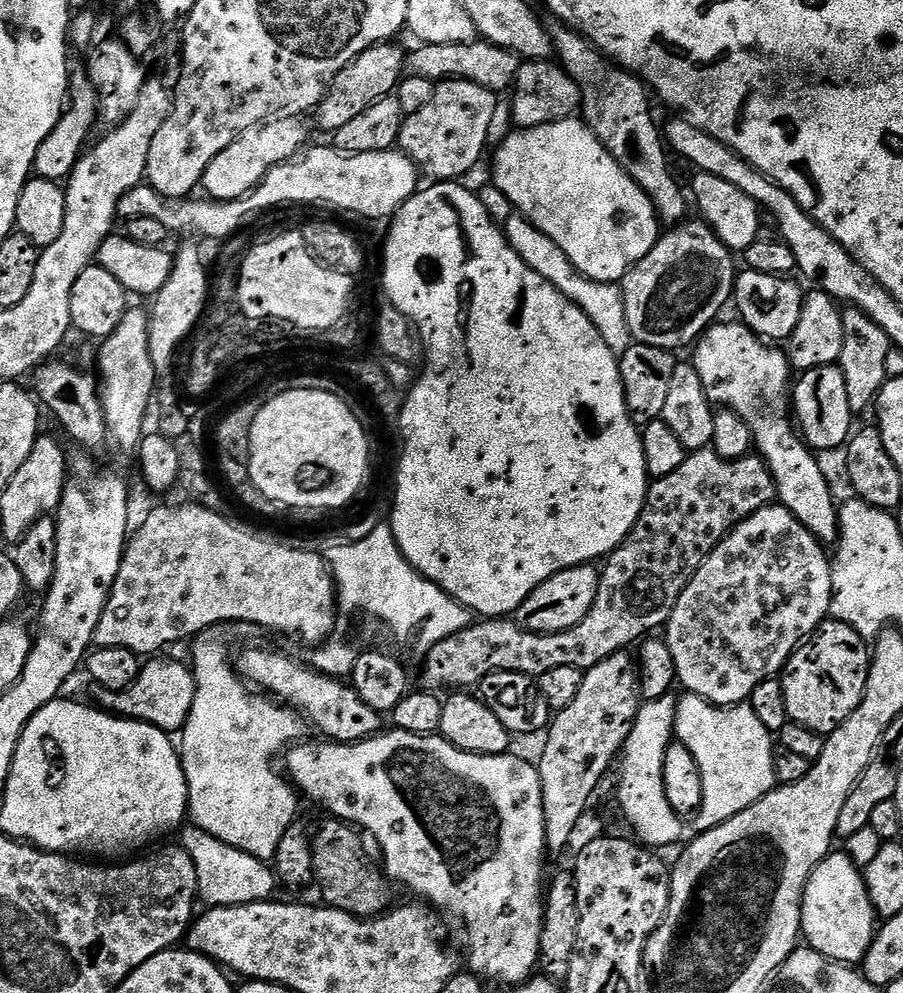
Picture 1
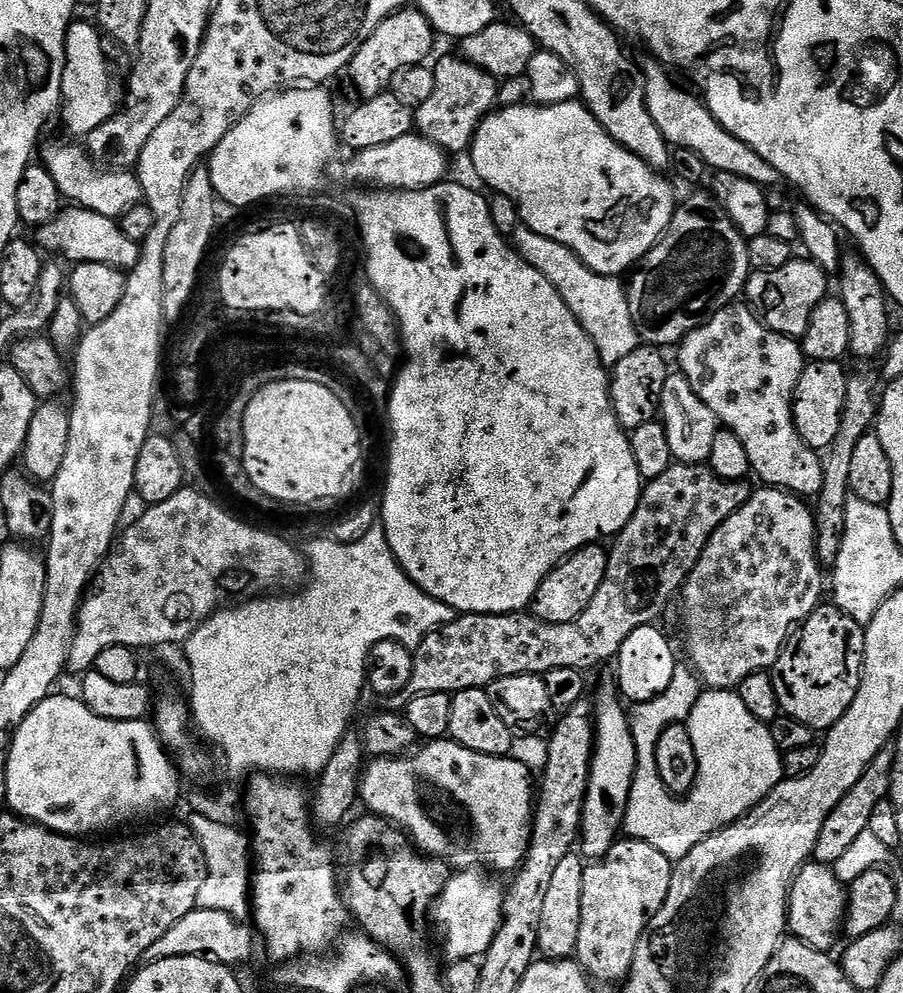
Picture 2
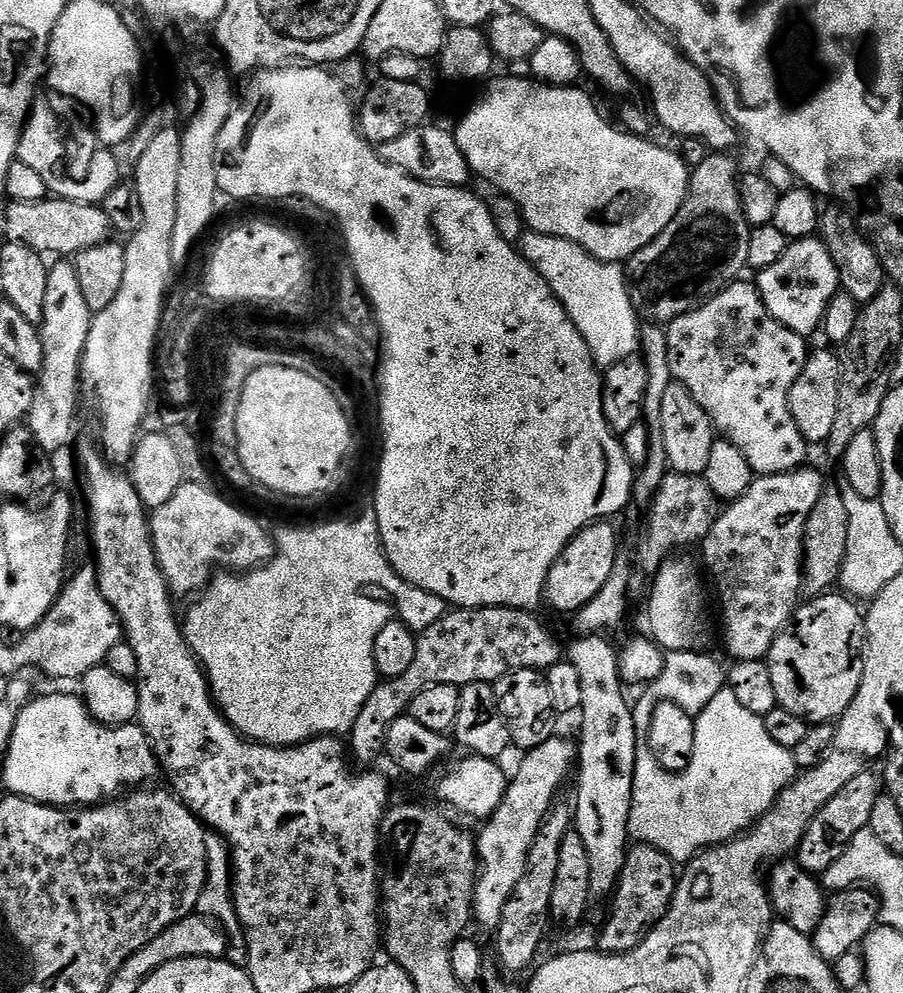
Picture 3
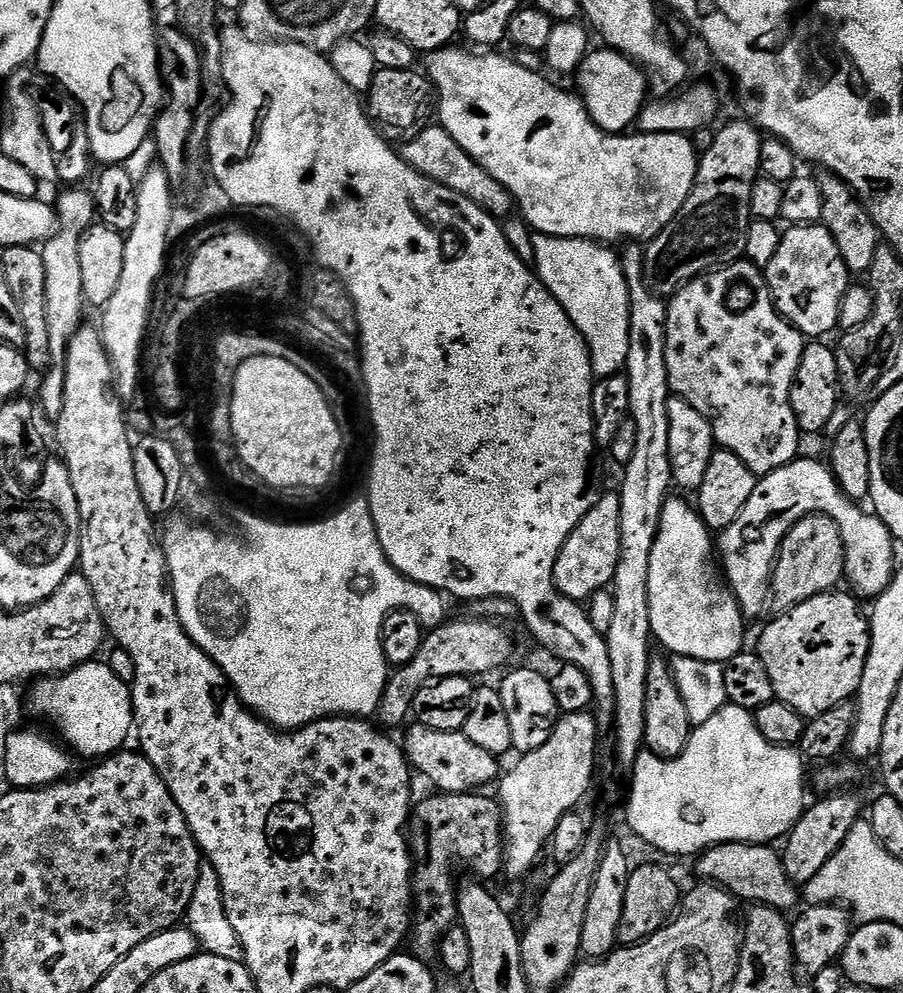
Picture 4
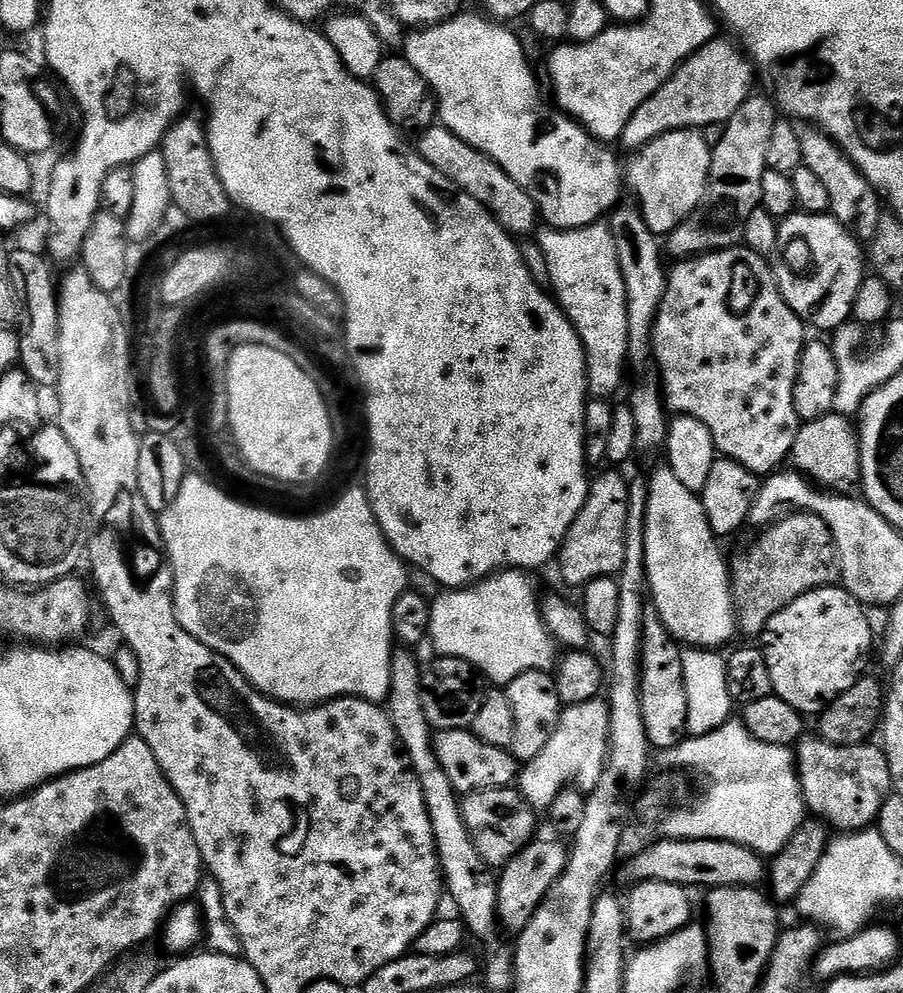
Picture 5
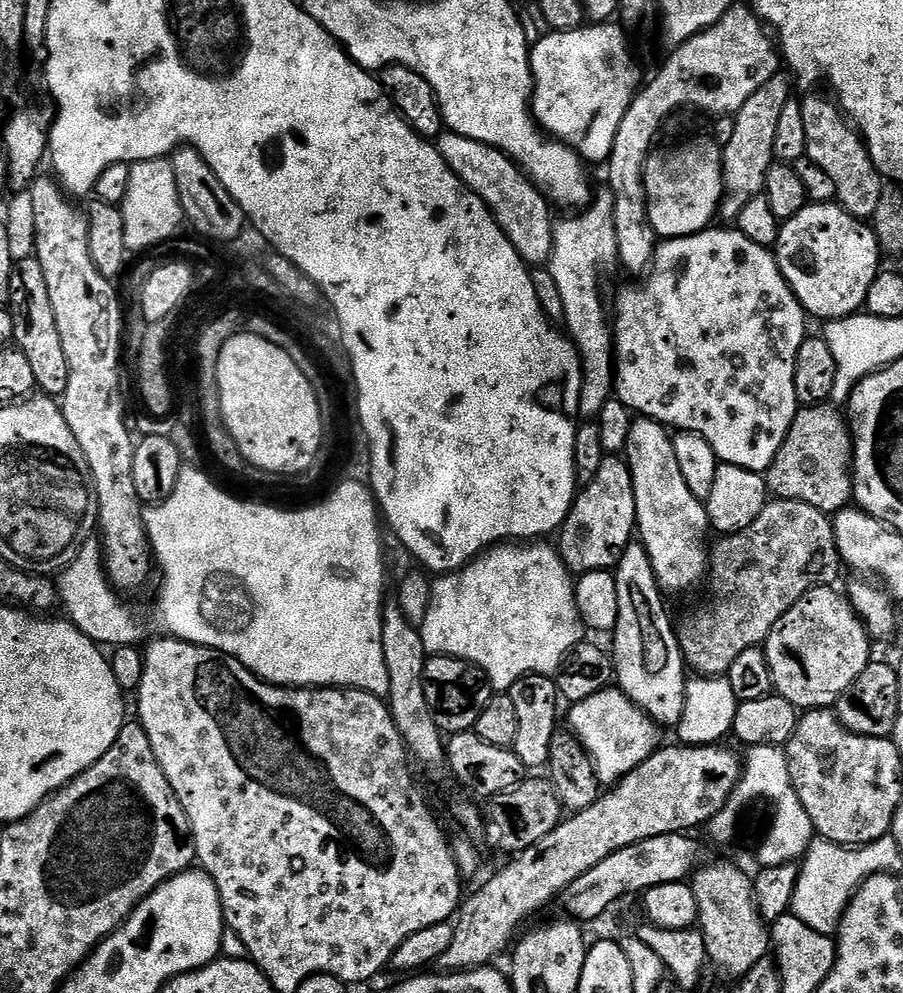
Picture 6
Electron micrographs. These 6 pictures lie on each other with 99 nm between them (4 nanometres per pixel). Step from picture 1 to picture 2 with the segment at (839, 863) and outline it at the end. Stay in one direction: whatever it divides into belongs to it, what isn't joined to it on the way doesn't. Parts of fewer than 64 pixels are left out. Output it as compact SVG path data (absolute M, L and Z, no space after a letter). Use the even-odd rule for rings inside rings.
M809 862L799 870L788 895L788 932L795 939L812 948L832 950L836 935L844 927L844 913L848 911L848 894L845 885L829 865Z

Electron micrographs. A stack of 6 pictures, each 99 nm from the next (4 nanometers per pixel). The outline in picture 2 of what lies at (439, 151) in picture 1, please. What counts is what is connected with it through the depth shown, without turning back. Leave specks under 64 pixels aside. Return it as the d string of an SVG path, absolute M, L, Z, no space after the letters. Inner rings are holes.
M459 54L442 57L434 64L432 73L434 90L430 93L430 98L426 98L426 102L415 109L415 131L444 149L445 153L467 153L471 149L478 126L497 107L496 95L499 94L501 85L496 77L486 74Z

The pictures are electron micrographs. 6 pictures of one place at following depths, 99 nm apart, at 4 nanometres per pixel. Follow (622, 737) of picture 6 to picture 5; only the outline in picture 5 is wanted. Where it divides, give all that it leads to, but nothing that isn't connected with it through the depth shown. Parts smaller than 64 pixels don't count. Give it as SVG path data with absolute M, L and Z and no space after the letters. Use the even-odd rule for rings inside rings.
M597 698L590 702L567 705L560 721L538 758L527 761L518 776L518 790L537 810L551 809L554 798L564 788L575 785L581 792L591 793L602 778L608 760L608 701Z

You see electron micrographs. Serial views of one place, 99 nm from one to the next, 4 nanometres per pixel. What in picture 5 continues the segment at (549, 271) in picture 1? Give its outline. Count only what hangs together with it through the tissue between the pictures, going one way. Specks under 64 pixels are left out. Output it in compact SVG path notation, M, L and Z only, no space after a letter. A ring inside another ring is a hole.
M597 222L587 224L585 228L553 228L544 226L535 233L535 243L542 246L542 254L546 254L546 266L550 270L550 278L547 283L554 293L554 299L560 305L560 309L568 315L568 320L574 326L574 330L582 338L582 346L586 354L586 366L588 367L588 390L596 398L612 398L615 392L624 384L624 367L629 367L628 358L628 303L626 302L626 282L622 282L622 270L618 266L618 250L614 246L614 234L607 223Z

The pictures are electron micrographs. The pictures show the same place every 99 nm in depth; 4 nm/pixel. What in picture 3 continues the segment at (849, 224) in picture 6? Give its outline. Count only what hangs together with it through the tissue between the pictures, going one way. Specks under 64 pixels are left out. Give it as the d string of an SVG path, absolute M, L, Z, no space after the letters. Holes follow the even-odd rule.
M820 238L791 241L786 254L782 254L782 258L778 258L778 262L774 262L774 266L759 269L757 276L760 277L755 277L754 283L760 290L760 297L768 313L782 326L794 330L805 338L811 337L811 332L815 328L817 331L823 325L824 315L830 302L842 288L840 275L834 266L834 258L830 258L830 250Z

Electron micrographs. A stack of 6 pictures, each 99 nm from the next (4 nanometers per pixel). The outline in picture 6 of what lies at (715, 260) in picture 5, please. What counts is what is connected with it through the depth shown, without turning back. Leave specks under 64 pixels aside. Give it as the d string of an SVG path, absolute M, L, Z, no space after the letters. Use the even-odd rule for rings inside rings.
M709 226L703 232L695 232L692 236L674 236L656 245L656 256L652 259L652 267L643 282L628 284L616 296L614 304L614 351L616 354L616 386L615 399L621 400L628 411L639 414L649 420L656 420L676 432L693 432L706 442L710 442L710 450L714 450L716 459L721 464L742 466L746 470L767 473L774 462L790 426L798 411L796 391L794 390L794 362L798 358L798 350L806 338L804 307L798 302L794 290L780 273L775 255L769 249L758 246L758 242L750 242L746 234L737 232L735 227Z

